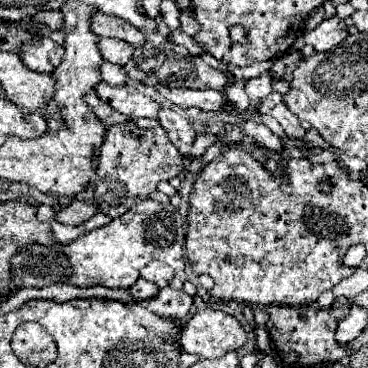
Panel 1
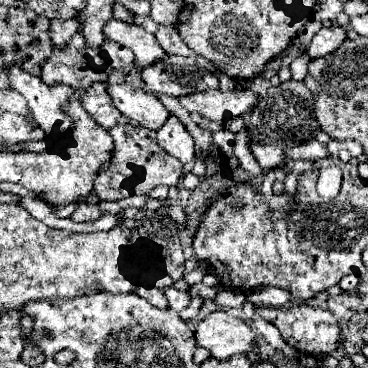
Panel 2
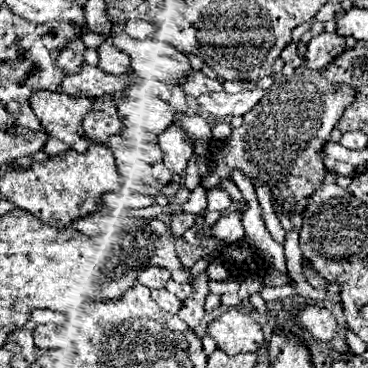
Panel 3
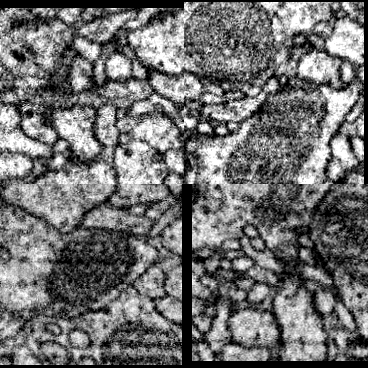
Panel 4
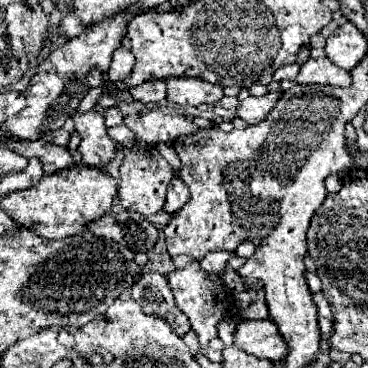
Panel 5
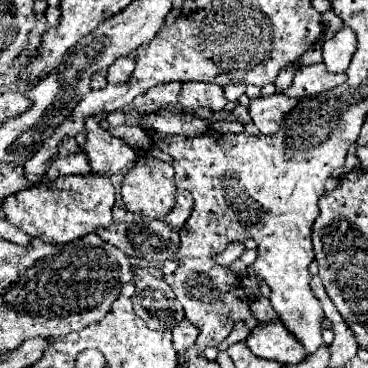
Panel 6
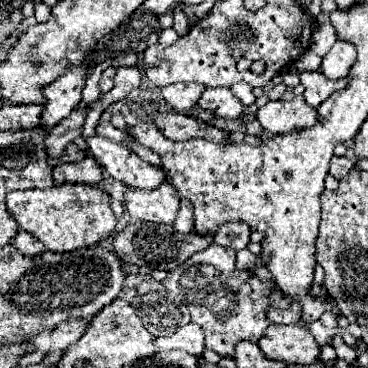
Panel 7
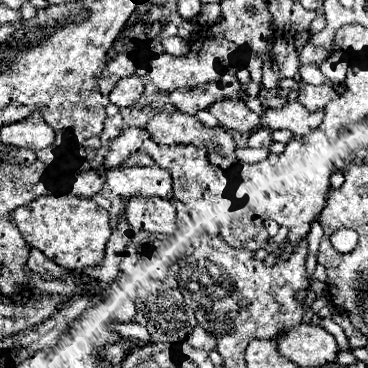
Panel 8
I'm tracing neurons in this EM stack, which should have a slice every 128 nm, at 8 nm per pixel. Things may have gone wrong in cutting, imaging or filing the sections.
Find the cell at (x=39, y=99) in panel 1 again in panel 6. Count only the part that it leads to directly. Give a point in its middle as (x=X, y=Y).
(x=107, y=154)

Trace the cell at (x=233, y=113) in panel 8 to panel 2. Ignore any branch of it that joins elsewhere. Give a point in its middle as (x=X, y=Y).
(x=145, y=46)

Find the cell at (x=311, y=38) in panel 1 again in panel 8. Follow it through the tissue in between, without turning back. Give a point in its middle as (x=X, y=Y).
(x=314, y=98)

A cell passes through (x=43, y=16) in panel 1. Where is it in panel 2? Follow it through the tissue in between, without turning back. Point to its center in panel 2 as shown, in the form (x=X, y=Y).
(x=62, y=30)

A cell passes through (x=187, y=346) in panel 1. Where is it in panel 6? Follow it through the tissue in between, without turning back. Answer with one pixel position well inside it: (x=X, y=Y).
(x=269, y=340)

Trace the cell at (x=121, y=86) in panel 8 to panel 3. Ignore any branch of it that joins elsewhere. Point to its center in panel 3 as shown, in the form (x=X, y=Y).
(x=114, y=62)

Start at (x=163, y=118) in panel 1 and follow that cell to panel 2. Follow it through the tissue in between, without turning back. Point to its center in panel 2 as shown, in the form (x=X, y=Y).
(x=173, y=138)

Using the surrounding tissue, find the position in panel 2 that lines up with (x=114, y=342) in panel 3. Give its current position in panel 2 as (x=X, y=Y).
(x=113, y=346)

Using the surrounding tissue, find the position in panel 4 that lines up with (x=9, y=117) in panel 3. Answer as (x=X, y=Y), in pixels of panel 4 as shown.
(x=9, y=120)

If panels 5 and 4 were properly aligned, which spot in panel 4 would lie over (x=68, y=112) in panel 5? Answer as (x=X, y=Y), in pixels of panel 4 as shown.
(x=67, y=119)

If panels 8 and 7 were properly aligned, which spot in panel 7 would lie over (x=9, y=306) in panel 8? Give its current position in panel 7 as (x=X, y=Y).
(x=13, y=303)

